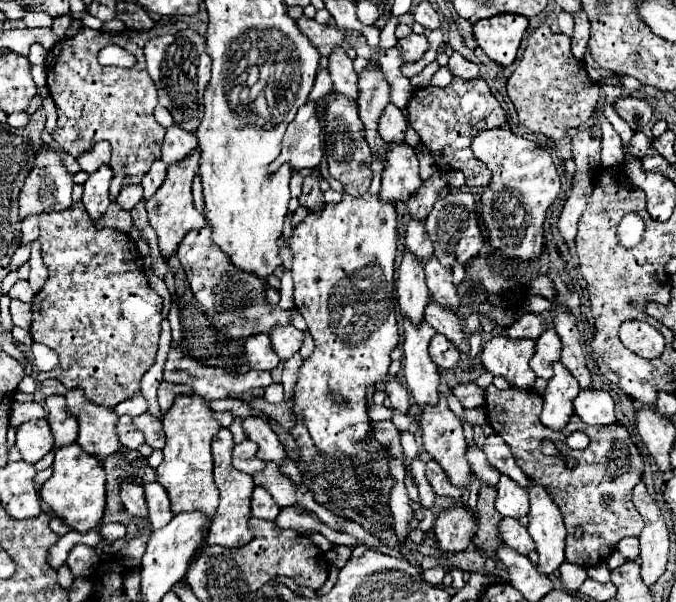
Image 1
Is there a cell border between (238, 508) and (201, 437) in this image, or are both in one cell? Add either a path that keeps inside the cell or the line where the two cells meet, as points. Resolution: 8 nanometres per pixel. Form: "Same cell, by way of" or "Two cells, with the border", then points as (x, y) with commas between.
Two cells, with the border (210, 522), (212, 521), (212, 516), (216, 513), (220, 499), (219, 488), (214, 480), (211, 443), (215, 435), (222, 428)

